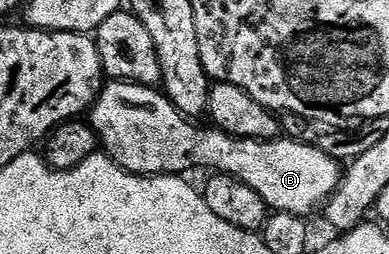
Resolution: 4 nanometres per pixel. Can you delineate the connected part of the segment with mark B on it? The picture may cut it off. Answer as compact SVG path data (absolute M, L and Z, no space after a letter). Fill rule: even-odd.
M110 81L97 92L89 112L88 119L94 131L98 134L101 150L110 156L116 165L123 167L134 175L177 175L185 176L185 171L193 167L214 167L220 175L231 175L239 179L248 189L256 189L266 202L271 212L292 213L310 217L314 210L321 208L329 199L331 192L338 188L338 182L344 174L339 160L328 157L328 153L320 153L307 143L298 143L289 137L276 139L237 139L228 133L215 129L213 126L197 127L197 122L191 121L176 109L171 99L166 98L161 90L143 87L141 83L125 81Z

